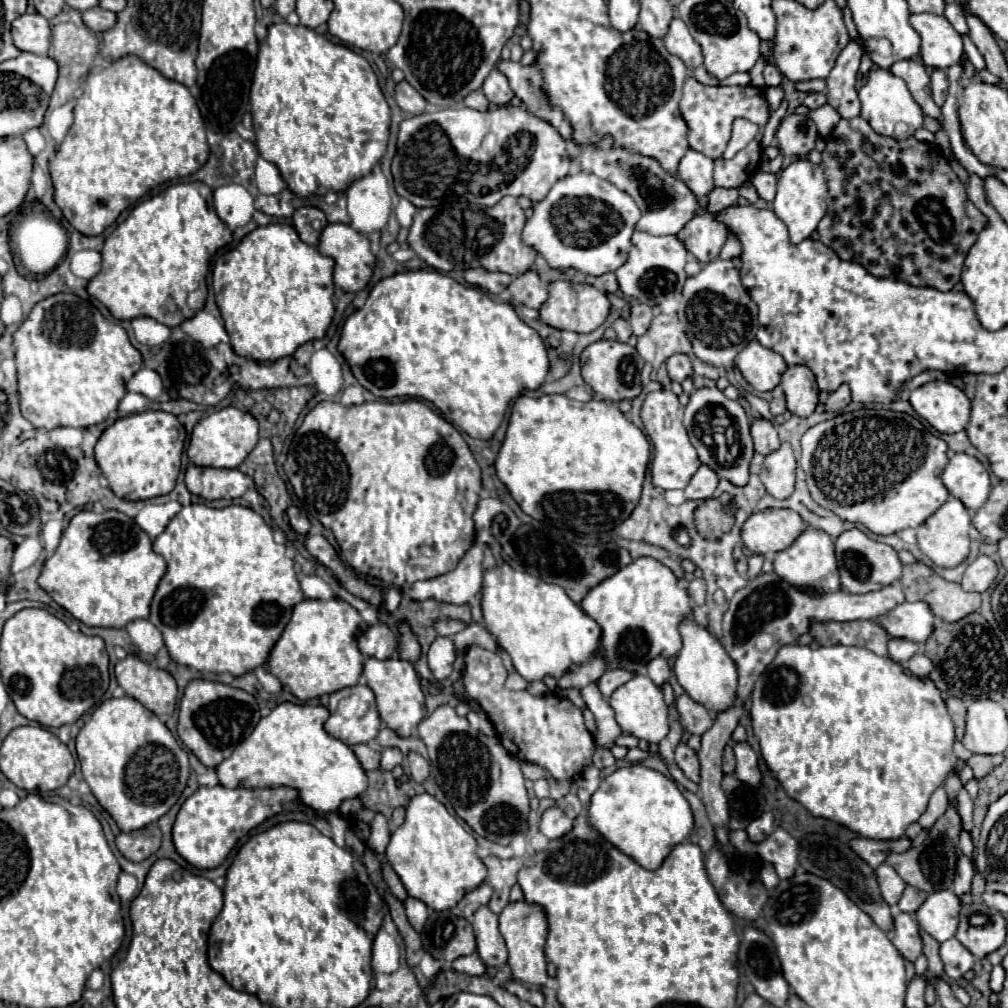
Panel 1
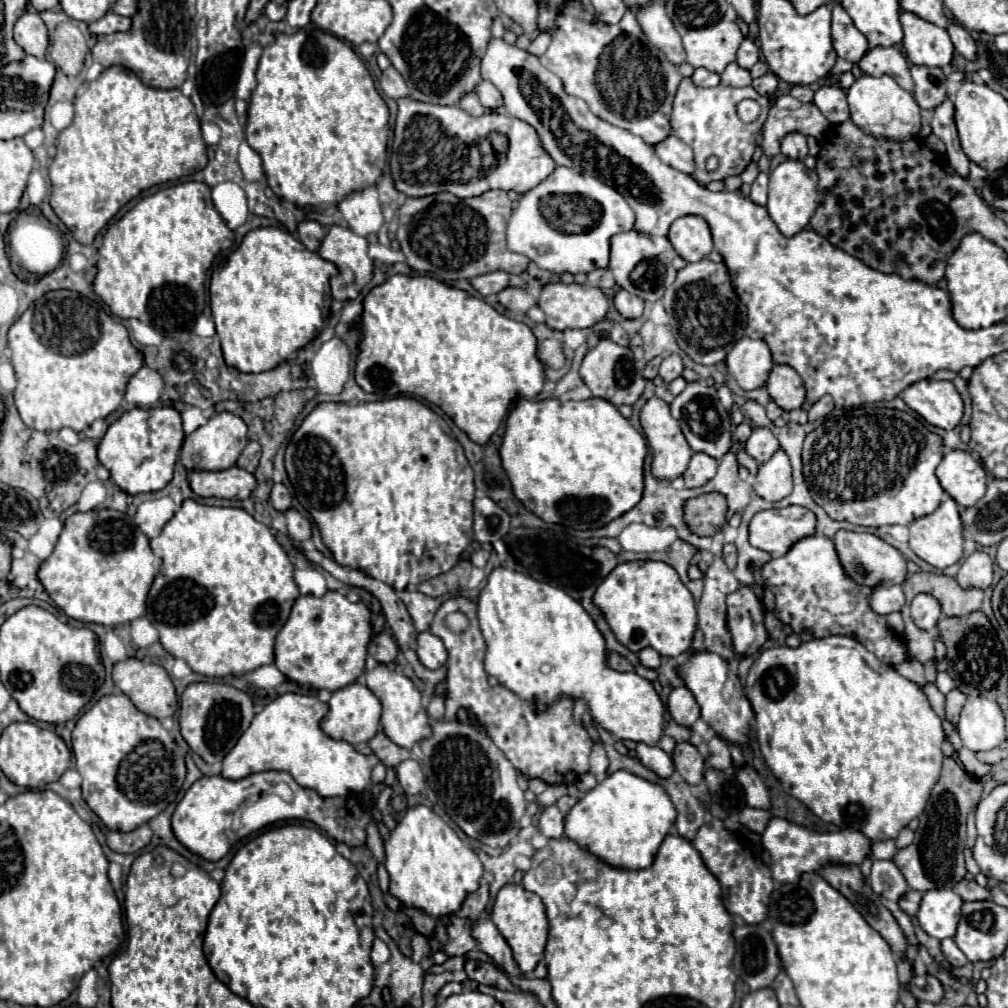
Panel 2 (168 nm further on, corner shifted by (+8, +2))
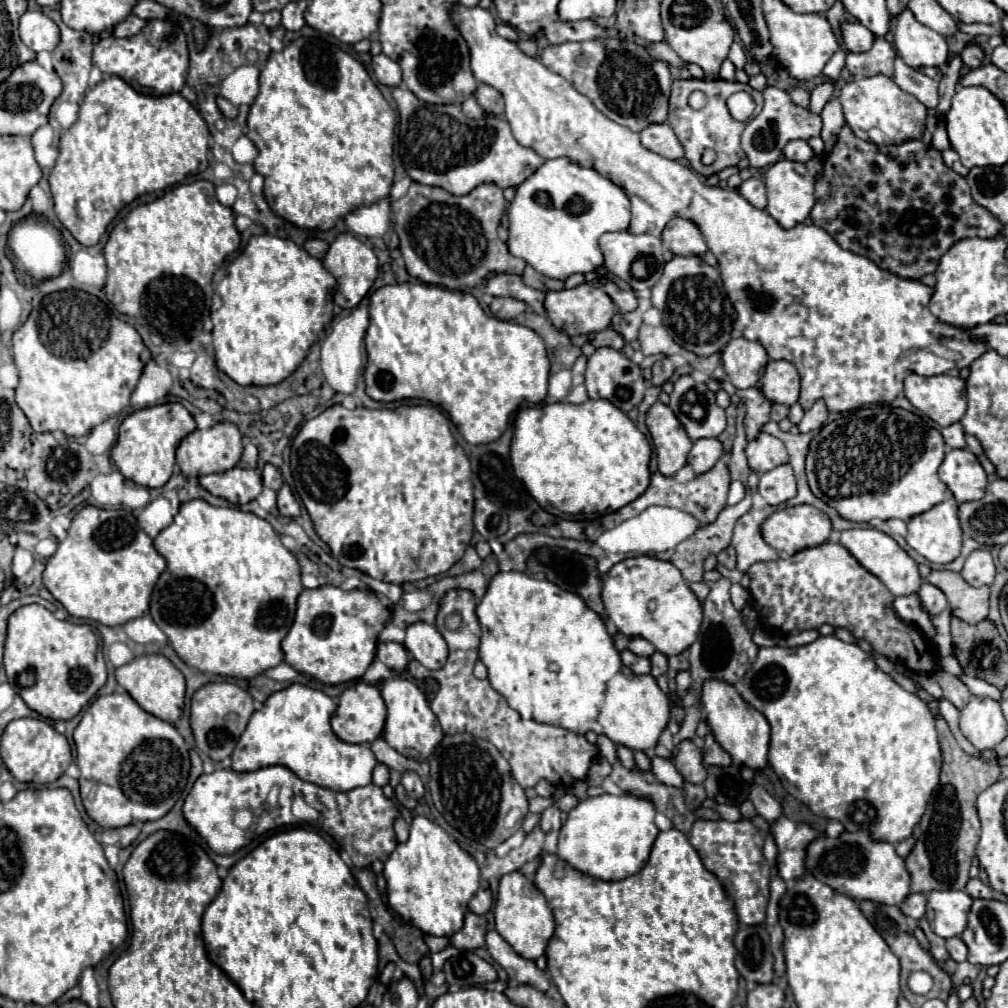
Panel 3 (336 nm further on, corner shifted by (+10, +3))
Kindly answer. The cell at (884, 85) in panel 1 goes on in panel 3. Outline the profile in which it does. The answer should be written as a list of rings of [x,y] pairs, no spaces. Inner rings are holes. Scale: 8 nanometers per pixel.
[[[873,75],[873,77],[865,77],[865,79],[855,79],[851,83],[847,83],[841,89],[839,95],[839,103],[843,107],[843,115],[847,125],[853,129],[853,133],[859,139],[867,139],[873,141],[877,139],[879,145],[901,145],[903,141],[911,141],[911,139],[921,139],[923,131],[925,131],[925,121],[927,121],[927,107],[923,103],[919,103],[915,97],[903,93],[895,81],[887,75]]]

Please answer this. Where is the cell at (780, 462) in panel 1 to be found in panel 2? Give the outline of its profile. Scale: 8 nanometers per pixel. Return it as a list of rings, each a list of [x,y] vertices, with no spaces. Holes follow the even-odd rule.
[[[783,448],[777,450],[767,462],[759,464],[759,472],[753,482],[753,490],[769,500],[769,502],[779,502],[785,496],[791,494],[791,464]]]

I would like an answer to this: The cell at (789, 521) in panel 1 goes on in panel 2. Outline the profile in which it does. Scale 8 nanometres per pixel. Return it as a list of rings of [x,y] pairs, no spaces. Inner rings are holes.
[[[801,506],[757,512],[749,524],[749,544],[773,556],[785,554],[797,540],[815,532],[815,516]]]

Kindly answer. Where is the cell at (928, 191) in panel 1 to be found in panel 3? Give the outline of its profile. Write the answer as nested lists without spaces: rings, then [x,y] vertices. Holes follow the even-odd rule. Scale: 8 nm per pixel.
[[[845,125],[839,133],[839,139],[833,151],[827,155],[823,165],[823,175],[815,183],[815,207],[811,219],[815,225],[823,227],[835,241],[853,253],[859,253],[875,261],[881,269],[887,269],[899,277],[921,279],[927,273],[937,269],[941,255],[957,241],[965,237],[995,237],[1003,225],[987,213],[981,205],[975,209],[975,217],[967,219],[965,209],[973,209],[975,201],[971,199],[969,185],[965,177],[949,169],[941,153],[923,143],[923,141],[905,141],[903,145],[875,145],[863,141],[851,133],[851,127]]]

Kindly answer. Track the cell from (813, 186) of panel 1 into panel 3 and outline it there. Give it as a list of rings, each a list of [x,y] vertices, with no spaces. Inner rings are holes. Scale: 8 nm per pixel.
[[[781,159],[777,163],[773,163],[767,173],[765,173],[765,187],[767,187],[767,211],[769,215],[785,229],[795,227],[797,223],[803,223],[813,205],[815,205],[815,179],[809,175],[809,171],[805,169],[803,163],[797,161],[789,161],[789,159]]]

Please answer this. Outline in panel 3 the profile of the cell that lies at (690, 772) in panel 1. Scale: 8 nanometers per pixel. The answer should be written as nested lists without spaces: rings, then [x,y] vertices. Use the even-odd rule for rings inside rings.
[[[681,741],[673,751],[671,763],[689,783],[701,785],[707,777],[707,771],[703,767],[703,753],[699,747],[695,747],[693,741]]]

